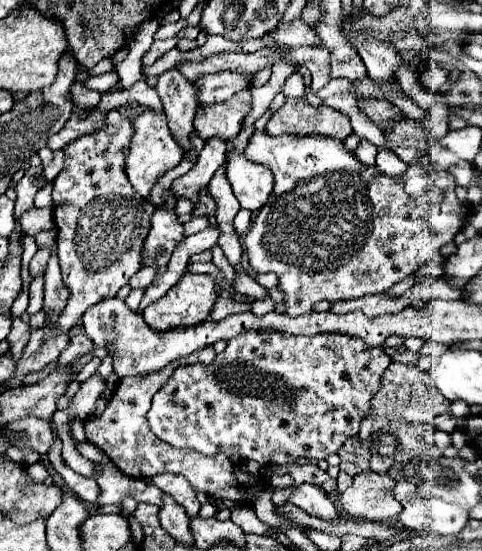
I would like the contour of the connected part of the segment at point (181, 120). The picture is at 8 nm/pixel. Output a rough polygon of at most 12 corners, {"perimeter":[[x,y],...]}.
{"perimeter":[[174,66],[158,78],[168,126],[190,150],[196,92]]}

